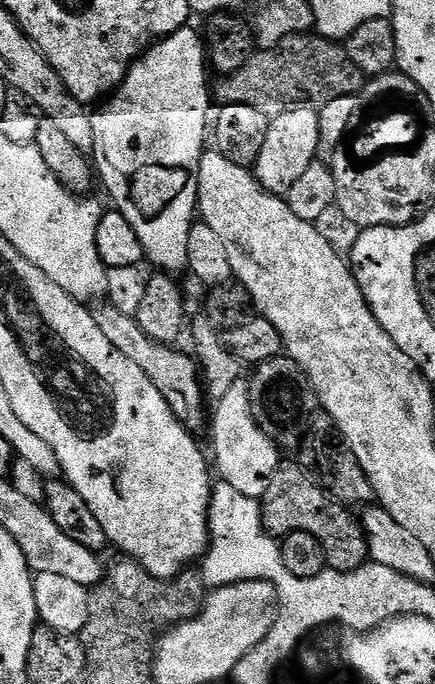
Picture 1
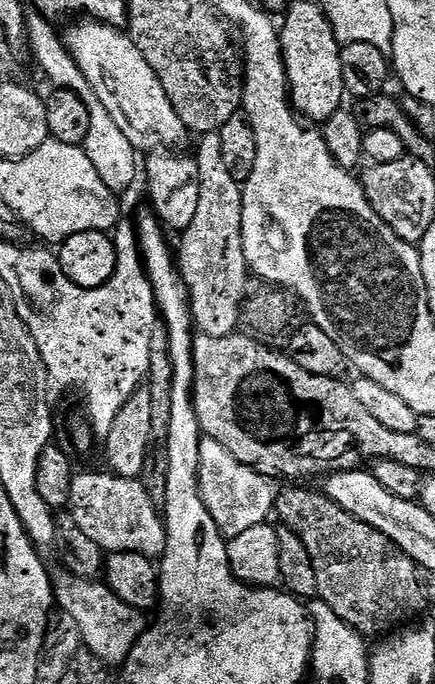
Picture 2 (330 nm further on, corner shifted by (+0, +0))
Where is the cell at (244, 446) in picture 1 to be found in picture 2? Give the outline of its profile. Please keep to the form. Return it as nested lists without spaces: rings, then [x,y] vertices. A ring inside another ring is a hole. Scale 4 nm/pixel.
[[[204,436],[198,450],[200,459],[200,497],[218,530],[231,538],[243,534],[254,526],[264,523],[266,514],[276,502],[276,492],[272,488],[273,481],[267,476],[258,474],[250,466],[242,466],[222,442]]]

